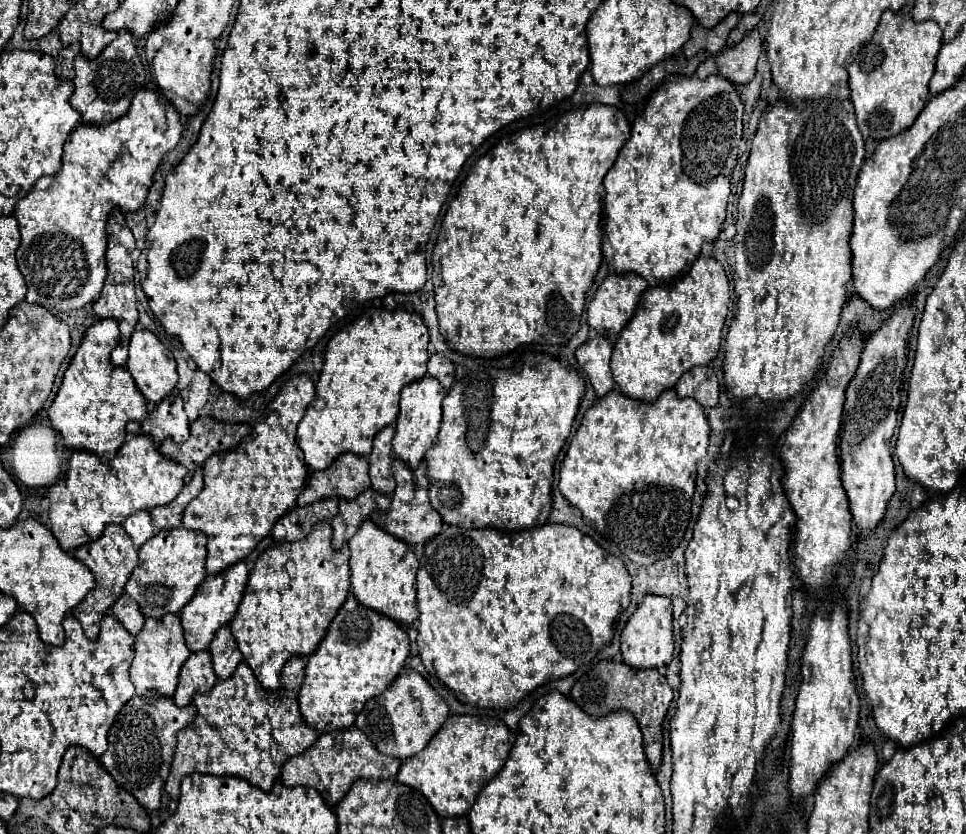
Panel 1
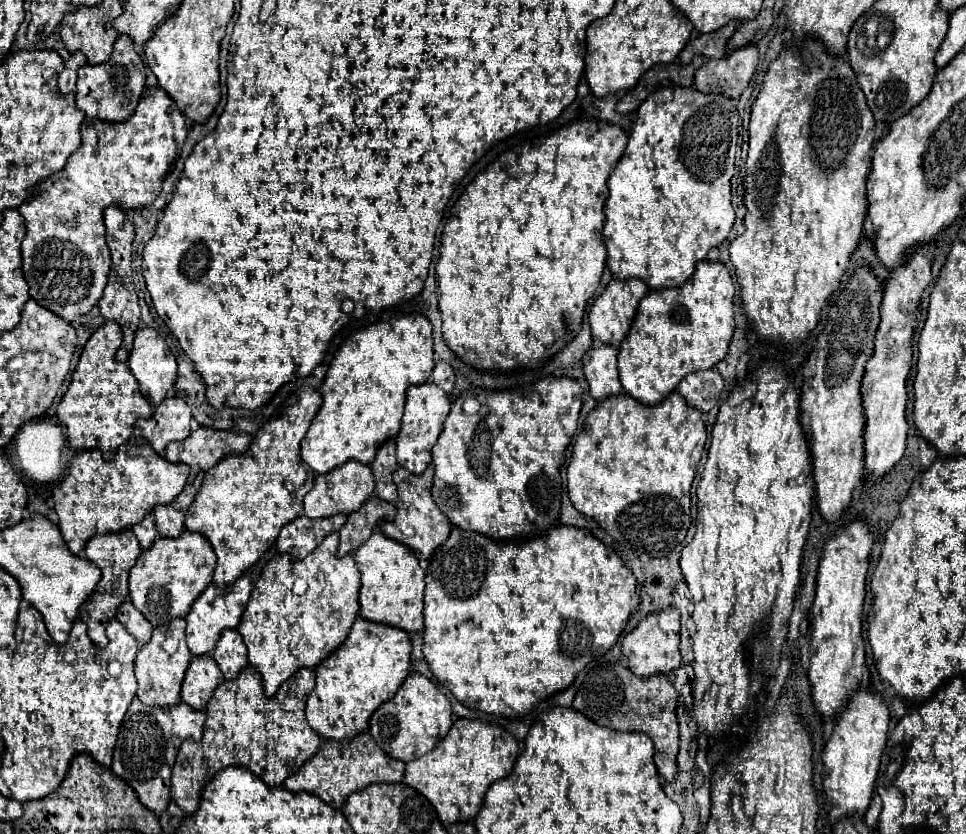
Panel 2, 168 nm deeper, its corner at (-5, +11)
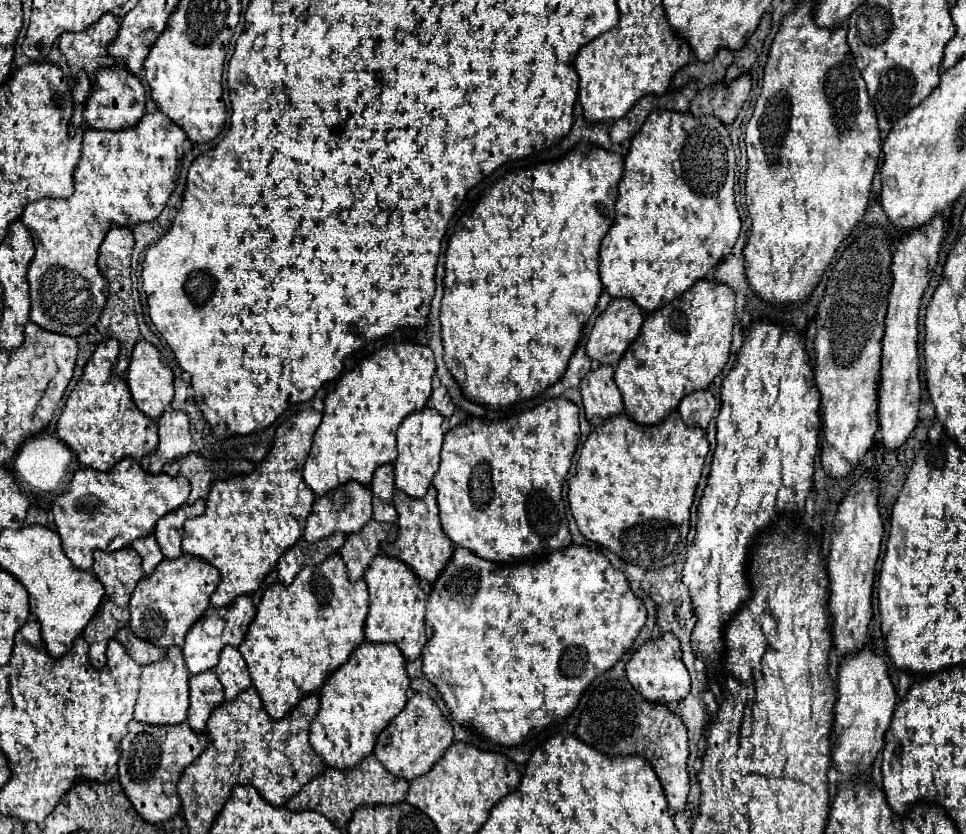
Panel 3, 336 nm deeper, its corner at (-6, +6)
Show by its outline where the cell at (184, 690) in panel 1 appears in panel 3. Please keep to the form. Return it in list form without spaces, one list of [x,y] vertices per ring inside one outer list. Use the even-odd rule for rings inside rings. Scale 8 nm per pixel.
[[[204,671],[200,677],[190,677],[190,709],[188,709],[188,723],[194,731],[206,731],[206,721],[216,705],[224,701],[222,685],[216,673]]]

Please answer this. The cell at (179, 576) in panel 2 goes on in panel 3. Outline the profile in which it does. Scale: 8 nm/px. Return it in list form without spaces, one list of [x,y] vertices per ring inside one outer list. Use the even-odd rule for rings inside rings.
[[[182,553],[182,557],[176,557],[176,559],[162,559],[158,563],[158,567],[150,573],[150,575],[144,575],[134,593],[132,593],[132,599],[130,599],[130,627],[132,631],[144,639],[144,641],[152,641],[154,645],[162,647],[162,649],[168,649],[172,645],[178,645],[182,647],[184,645],[184,637],[188,633],[188,629],[202,617],[202,613],[208,609],[210,605],[210,595],[216,591],[216,585],[220,581],[220,573],[216,567],[208,565],[204,559],[200,557],[192,557],[192,555],[186,555]]]

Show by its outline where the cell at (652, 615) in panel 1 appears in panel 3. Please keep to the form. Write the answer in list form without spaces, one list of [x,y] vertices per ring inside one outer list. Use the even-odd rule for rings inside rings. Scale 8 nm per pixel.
[[[666,633],[658,639],[648,639],[640,649],[636,649],[626,663],[626,677],[644,699],[662,701],[664,705],[684,699],[690,691],[690,675],[682,663],[680,641],[674,633]]]

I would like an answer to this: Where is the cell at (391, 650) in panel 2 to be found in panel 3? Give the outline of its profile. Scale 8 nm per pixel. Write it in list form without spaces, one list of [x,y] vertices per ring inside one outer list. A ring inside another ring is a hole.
[[[360,643],[350,659],[328,675],[320,689],[320,709],[310,725],[310,743],[336,769],[354,767],[372,753],[374,741],[408,701],[406,659],[396,643]]]

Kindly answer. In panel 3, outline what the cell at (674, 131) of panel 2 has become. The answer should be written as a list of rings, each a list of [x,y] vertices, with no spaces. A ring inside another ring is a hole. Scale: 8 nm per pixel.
[[[652,111],[648,115],[648,119],[644,121],[642,129],[632,137],[630,141],[630,149],[628,155],[624,157],[624,175],[620,179],[618,185],[618,199],[616,199],[616,219],[610,227],[610,231],[604,235],[602,239],[602,247],[600,247],[600,279],[602,285],[606,287],[606,291],[612,297],[630,297],[634,299],[644,313],[650,313],[658,307],[668,305],[672,299],[680,297],[684,291],[688,291],[698,279],[704,279],[712,267],[720,261],[726,259],[726,255],[732,251],[738,233],[740,233],[740,215],[738,209],[734,205],[734,145],[730,141],[730,129],[728,125],[724,125],[720,119],[712,117],[712,115],[704,115],[704,117],[692,117],[690,111],[686,113],[678,113],[678,111]]]

